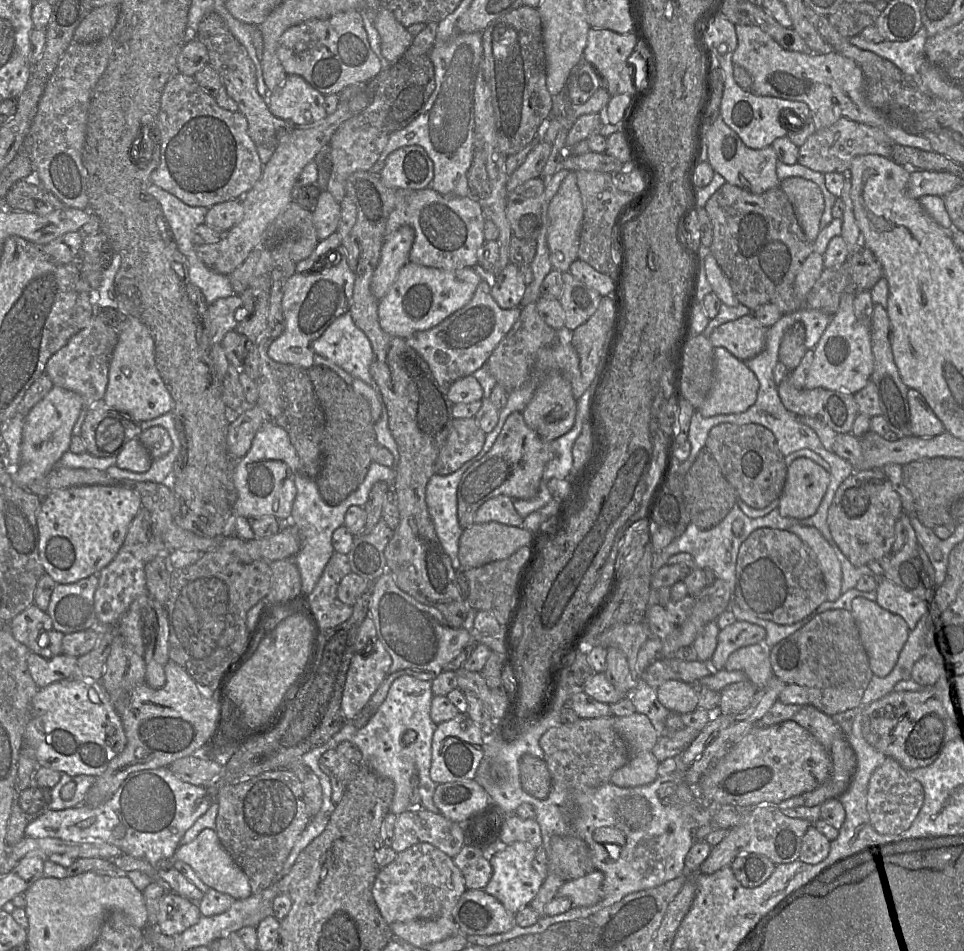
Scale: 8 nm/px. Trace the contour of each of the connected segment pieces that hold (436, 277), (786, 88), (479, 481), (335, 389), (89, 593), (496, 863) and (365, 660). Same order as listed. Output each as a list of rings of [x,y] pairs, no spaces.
[[[408,262],[400,269],[387,294],[379,300],[380,325],[386,333],[401,338],[407,338],[415,332],[433,328],[472,299],[482,278],[482,273],[473,267],[443,270]]]
[[[736,25],[737,48],[733,53],[734,65],[747,70],[753,83],[750,91],[760,96],[772,96],[807,104],[816,130],[829,127],[840,118],[882,129],[894,143],[932,150],[930,141],[921,134],[910,134],[890,125],[867,101],[865,76],[852,59],[832,50],[825,54],[803,54],[786,50],[769,34],[757,26]]]
[[[521,412],[510,414],[491,449],[462,475],[457,487],[457,517],[463,529],[475,523],[477,509],[499,495],[512,499],[532,499],[539,491],[546,464],[553,458],[550,443],[525,422]]]
[[[313,365],[307,370],[326,419],[323,465],[315,482],[323,500],[330,506],[336,506],[354,492],[367,475],[373,462],[370,449],[377,444],[375,422],[369,402],[336,372],[319,365]]]
[[[98,574],[72,584],[57,583],[46,611],[55,630],[67,634],[98,628],[94,607],[98,584]]]
[[[514,842],[498,847],[489,854],[492,877],[483,891],[496,898],[512,914],[516,914],[519,909],[529,905],[543,884],[544,879],[533,866],[536,851],[537,849],[530,844]]]
[[[380,641],[365,654],[353,655],[347,672],[341,710],[346,720],[353,720],[367,705],[388,674],[392,663],[390,654]]]

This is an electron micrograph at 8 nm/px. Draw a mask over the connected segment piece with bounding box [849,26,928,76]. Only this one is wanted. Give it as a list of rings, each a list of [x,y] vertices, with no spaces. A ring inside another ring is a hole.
[[[922,26],[912,38],[906,41],[883,40],[874,43],[859,35],[850,37],[849,41],[862,50],[871,51],[891,61],[906,76],[914,76],[918,75],[919,68],[925,60],[924,46],[927,38],[927,31]]]

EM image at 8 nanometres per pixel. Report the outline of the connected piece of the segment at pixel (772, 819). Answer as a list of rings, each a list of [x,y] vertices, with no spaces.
[[[772,804],[759,805],[744,810],[742,822],[729,829],[726,837],[712,847],[709,856],[699,867],[698,873],[711,875],[730,866],[737,856],[744,853],[764,855],[776,865],[799,860],[803,837],[811,825],[813,824],[807,820],[785,816],[776,805]]]

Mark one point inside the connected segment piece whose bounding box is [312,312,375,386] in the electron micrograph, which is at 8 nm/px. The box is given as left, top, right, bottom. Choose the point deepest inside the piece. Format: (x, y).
(343, 343)

